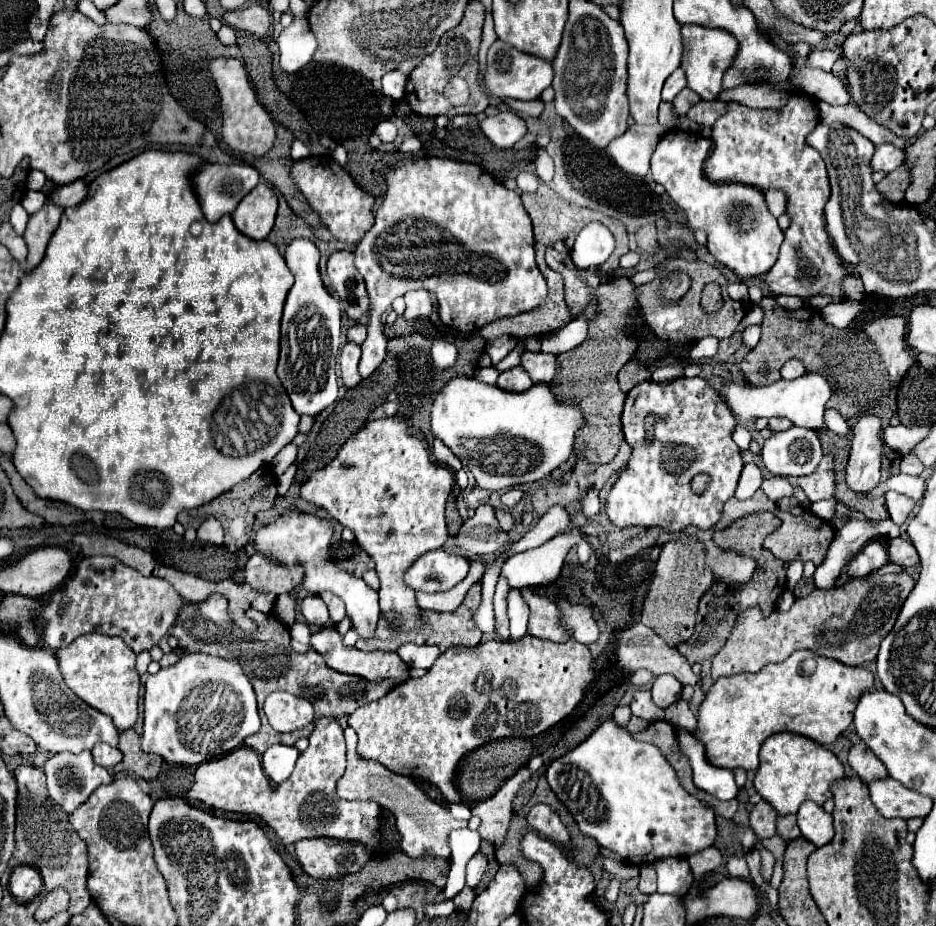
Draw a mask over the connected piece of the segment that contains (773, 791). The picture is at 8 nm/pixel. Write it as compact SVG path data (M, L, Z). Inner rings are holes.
M780 732L770 736L760 750L760 766L754 778L756 792L772 804L772 808L780 814L796 814L800 804L806 800L816 802L822 806L828 798L832 798L832 786L844 780L844 766L842 762L818 742L812 742L806 736Z

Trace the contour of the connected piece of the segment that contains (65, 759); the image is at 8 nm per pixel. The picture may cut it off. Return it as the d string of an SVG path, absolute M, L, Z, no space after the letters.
M90 750L86 752L80 752L80 754L72 754L72 752L60 752L60 754L54 754L48 762L46 762L46 768L44 768L46 776L48 776L48 792L52 796L52 800L56 800L64 812L72 814L82 802L88 800L88 796L102 784L110 784L114 778L108 774L106 768L98 766L94 760L92 760L92 754Z

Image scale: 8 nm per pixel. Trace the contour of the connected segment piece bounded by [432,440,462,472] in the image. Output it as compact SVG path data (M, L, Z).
M434 440L434 444L432 444L432 452L434 452L434 458L436 458L442 466L450 468L452 472L456 472L456 470L462 468L462 462L454 456L454 452L452 452L444 442Z

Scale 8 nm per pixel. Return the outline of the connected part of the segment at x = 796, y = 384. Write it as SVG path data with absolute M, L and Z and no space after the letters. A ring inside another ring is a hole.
M802 374L796 380L778 380L770 386L740 386L736 382L724 382L724 392L726 392L726 404L732 410L732 414L736 416L736 432L734 432L734 442L738 444L740 450L748 450L750 440L752 440L752 432L746 428L746 422L754 418L788 418L792 420L792 424L796 426L804 426L804 428L814 428L814 430L824 430L824 410L826 410L826 402L832 396L832 390L826 382L826 378L822 378L820 374Z

